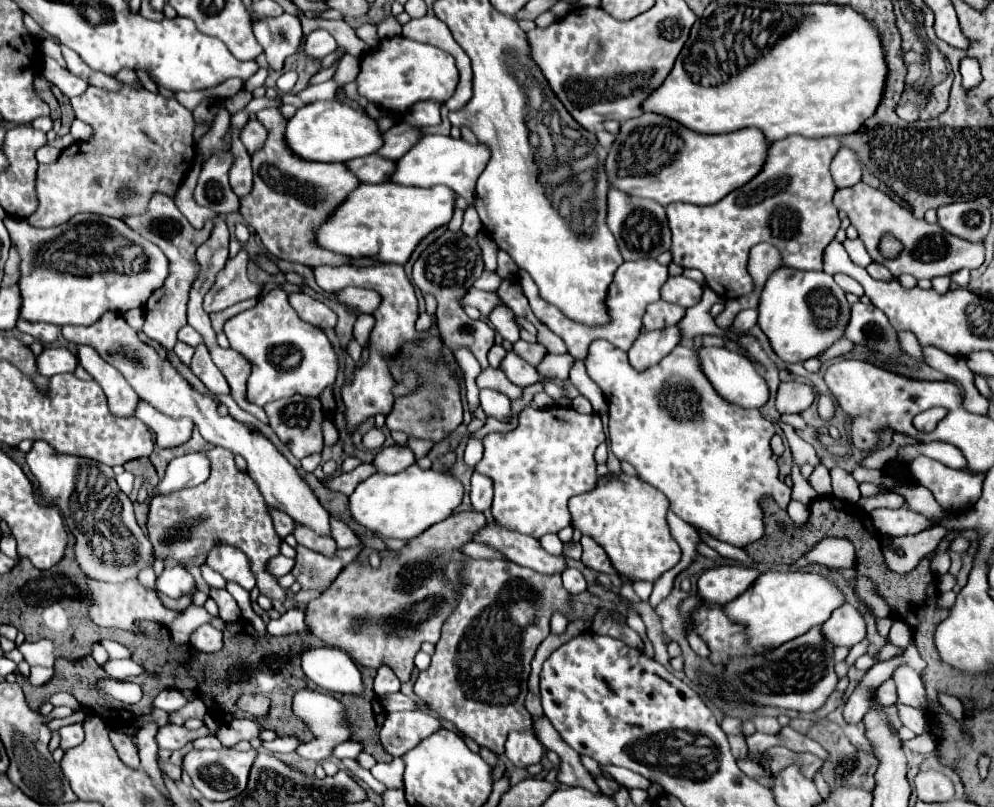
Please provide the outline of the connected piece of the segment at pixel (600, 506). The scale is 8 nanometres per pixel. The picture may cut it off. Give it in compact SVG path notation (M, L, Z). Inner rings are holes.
M625 473L601 477L597 489L569 501L573 527L583 535L593 537L607 551L615 571L623 577L629 577L631 583L653 583L681 559L681 549L671 537L665 521L667 509L669 501L663 497L663 493L639 477L629 477Z

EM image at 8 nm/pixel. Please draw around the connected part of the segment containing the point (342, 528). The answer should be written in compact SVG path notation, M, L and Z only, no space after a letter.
M331 517L331 537L337 541L339 547L347 549L347 547L353 547L353 545L359 545L359 539L357 535L339 519Z

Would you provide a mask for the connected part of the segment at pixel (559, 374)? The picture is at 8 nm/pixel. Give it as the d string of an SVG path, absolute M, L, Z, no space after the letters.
M565 353L565 355L547 355L539 365L537 365L537 373L547 377L547 379L569 379L569 369L571 369L571 363L575 359Z

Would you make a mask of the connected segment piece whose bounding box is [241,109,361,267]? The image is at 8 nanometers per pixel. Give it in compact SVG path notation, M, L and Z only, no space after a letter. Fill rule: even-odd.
M263 109L257 113L257 119L267 129L267 139L263 147L251 155L255 179L251 195L241 199L243 219L251 229L255 229L261 243L271 255L285 255L279 259L297 261L309 267L351 265L351 257L323 249L317 243L317 227L335 213L335 209L347 199L351 191L361 185L361 181L345 163L321 163L297 157L285 143L283 135L289 119L279 109ZM305 255L313 257L309 257L309 261L303 261Z

